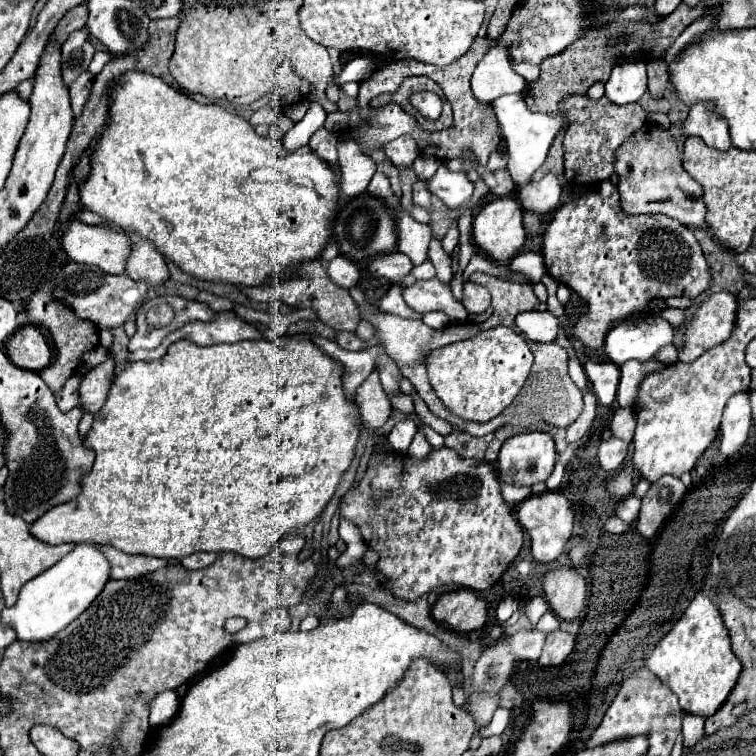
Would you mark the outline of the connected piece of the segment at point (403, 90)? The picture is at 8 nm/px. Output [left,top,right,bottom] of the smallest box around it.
[397,76,443,104]

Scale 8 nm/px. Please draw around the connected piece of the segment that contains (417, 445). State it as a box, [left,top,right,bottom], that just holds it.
[407,430,431,458]

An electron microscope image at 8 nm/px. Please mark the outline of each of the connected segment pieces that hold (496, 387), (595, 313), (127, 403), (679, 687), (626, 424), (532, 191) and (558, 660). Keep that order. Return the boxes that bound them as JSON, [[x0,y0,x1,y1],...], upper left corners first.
[[427,328,533,422],[543,180,713,350],[31,334,363,558],[647,592,741,718],[611,408,635,442],[517,174,561,216],[539,630,575,666]]

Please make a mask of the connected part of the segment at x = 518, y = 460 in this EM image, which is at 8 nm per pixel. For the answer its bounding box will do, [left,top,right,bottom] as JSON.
[497,432,557,486]

